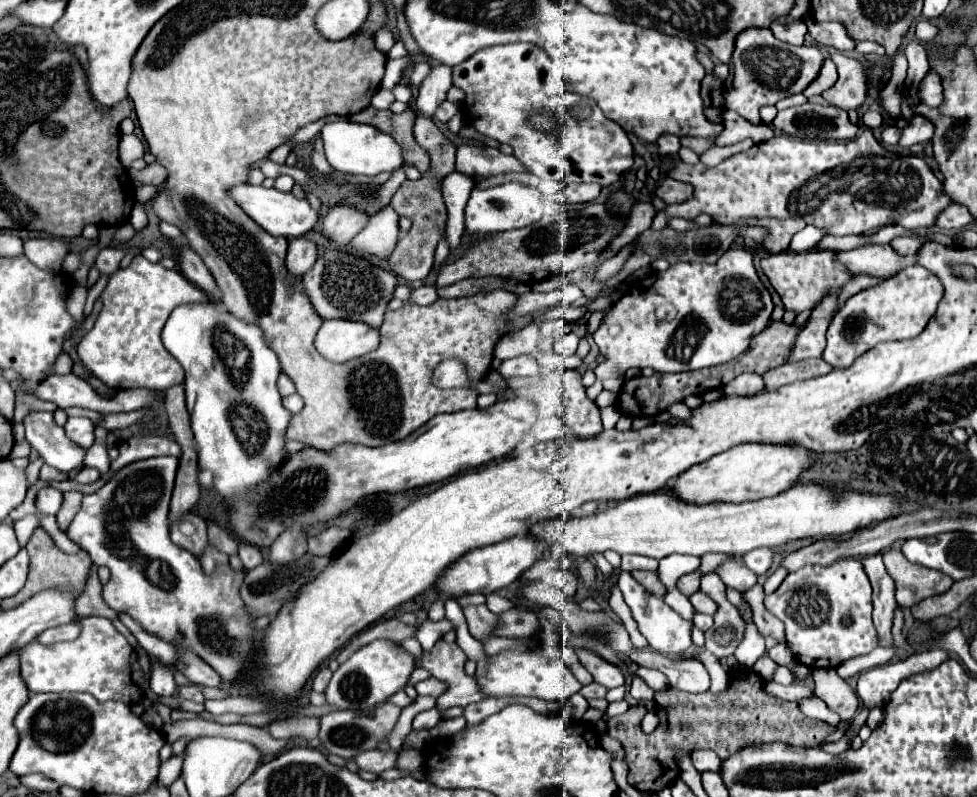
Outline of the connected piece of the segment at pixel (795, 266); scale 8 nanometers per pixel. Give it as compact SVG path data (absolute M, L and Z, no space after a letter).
M811 250L811 252L779 252L761 258L761 268L771 286L781 296L785 310L801 314L813 310L825 296L841 294L843 286L853 280L853 274L837 260L837 250Z

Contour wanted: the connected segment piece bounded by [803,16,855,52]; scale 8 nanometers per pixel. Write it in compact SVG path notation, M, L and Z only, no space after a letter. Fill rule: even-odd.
M805 16L803 20L809 28L811 38L817 44L833 46L835 50L841 50L841 52L855 48L855 40L847 34L843 24L839 24L839 22L815 22L815 20L811 20L811 16Z

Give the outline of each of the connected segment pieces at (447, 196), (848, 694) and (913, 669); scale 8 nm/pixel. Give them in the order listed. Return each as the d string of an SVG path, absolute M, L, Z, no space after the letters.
M457 172L449 174L449 178L445 178L443 182L443 200L447 206L447 242L451 250L459 246L461 234L465 230L463 210L473 186L475 186L473 178Z
M813 670L813 680L815 696L819 696L833 712L837 712L843 722L849 722L859 708L853 688L839 678L835 670Z
M929 650L929 652L913 654L907 660L897 660L897 662L889 662L873 670L867 670L857 680L857 696L861 698L867 710L877 706L881 708L885 706L885 702L889 702L889 696L899 686L901 678L905 678L907 674L917 674L919 670L935 668L945 658L949 658L945 652Z

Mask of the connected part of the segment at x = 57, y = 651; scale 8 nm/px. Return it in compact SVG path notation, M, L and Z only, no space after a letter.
M91 616L81 618L81 634L77 640L71 642L57 642L57 644L41 644L33 640L25 650L19 650L21 656L21 676L31 692L89 692L99 702L107 700L119 700L119 702L139 702L143 698L143 692L147 692L147 676L143 668L139 666L139 656L129 644L129 640L111 624L107 618Z

